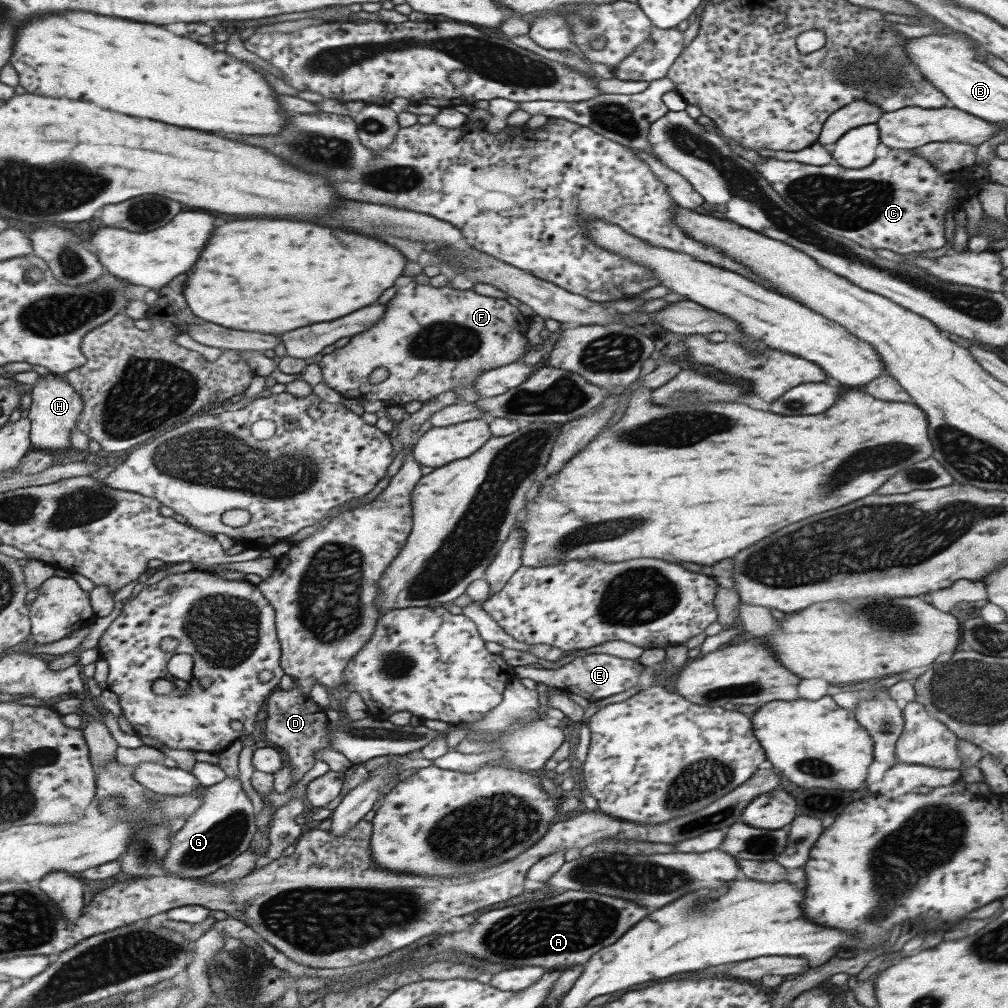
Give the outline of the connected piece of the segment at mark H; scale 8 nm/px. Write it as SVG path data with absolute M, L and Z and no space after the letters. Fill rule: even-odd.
M49 373L40 376L32 386L28 417L32 420L32 444L34 448L63 453L72 450L72 430L77 428L77 421L84 409L83 398L70 383L59 378L59 375Z

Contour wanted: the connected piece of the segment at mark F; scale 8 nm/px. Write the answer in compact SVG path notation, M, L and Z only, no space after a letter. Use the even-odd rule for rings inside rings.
M409 282L397 288L395 296L387 302L383 318L379 318L371 330L357 334L349 344L322 357L319 365L323 371L323 382L346 398L380 400L388 405L403 406L411 400L424 403L432 396L451 389L457 397L467 394L472 400L477 400L481 396L476 392L472 395L472 382L476 376L486 370L519 361L527 352L525 333L530 319L505 299L479 295L472 289L459 290L449 285L433 288ZM378 367L386 368L388 372L387 378L379 384L371 382L372 370Z

